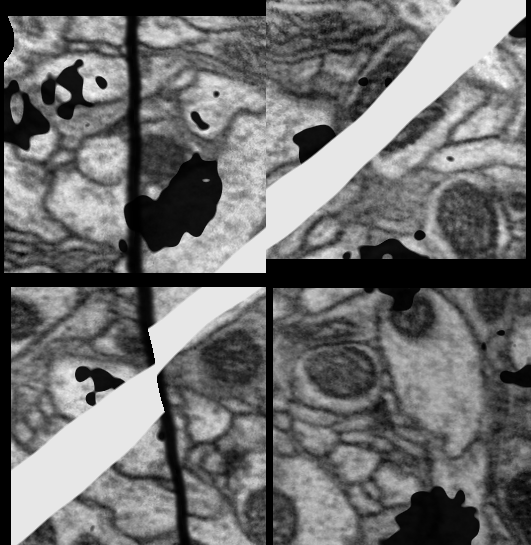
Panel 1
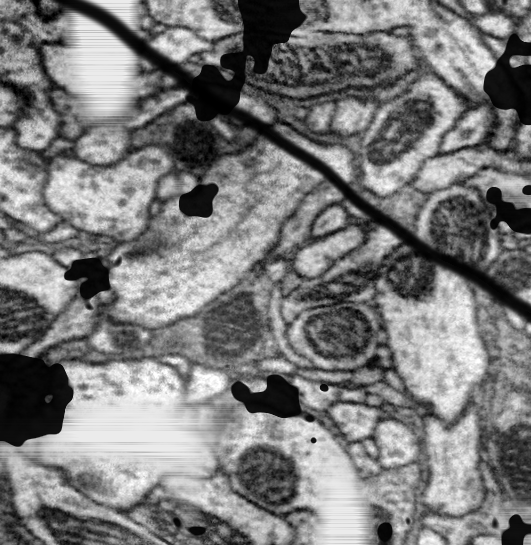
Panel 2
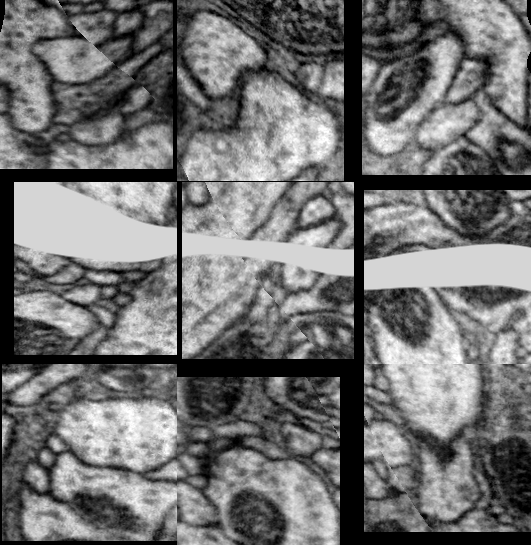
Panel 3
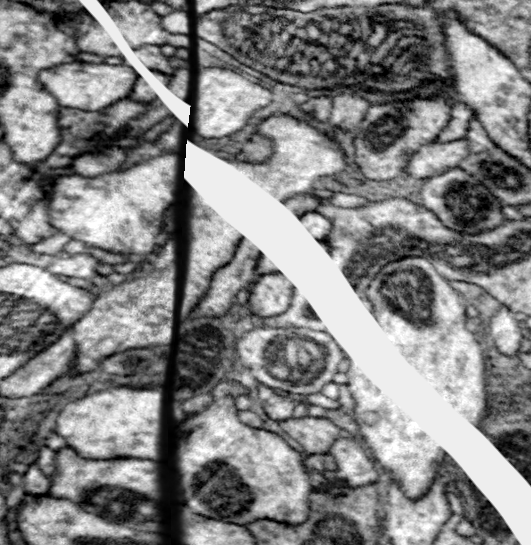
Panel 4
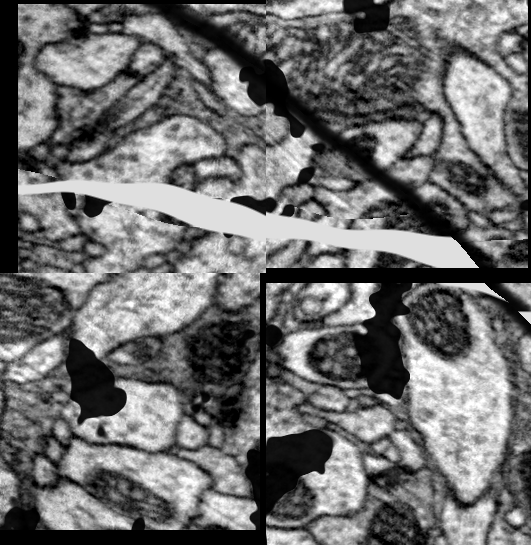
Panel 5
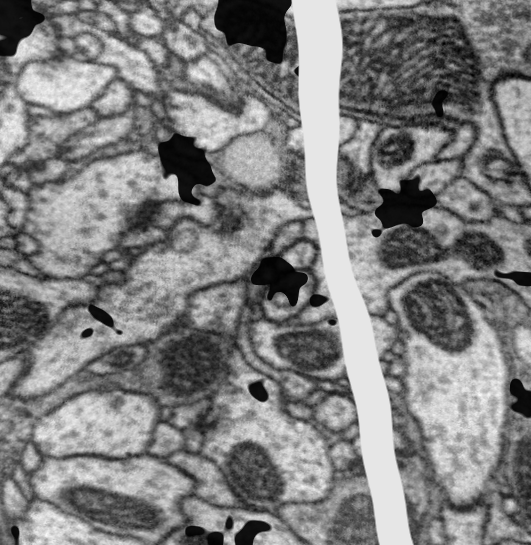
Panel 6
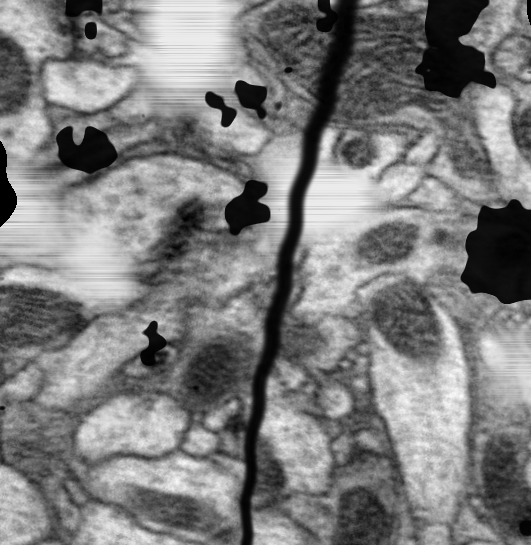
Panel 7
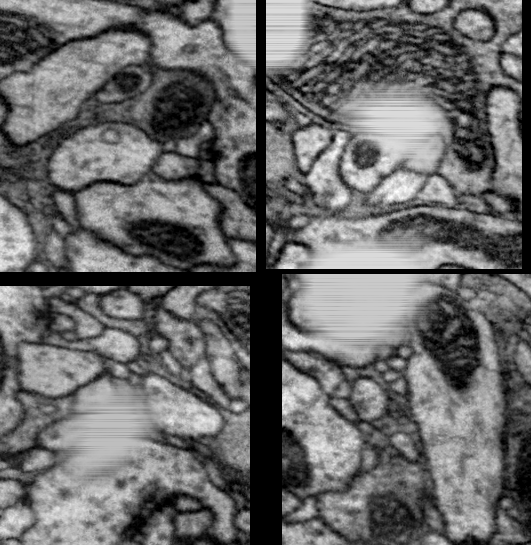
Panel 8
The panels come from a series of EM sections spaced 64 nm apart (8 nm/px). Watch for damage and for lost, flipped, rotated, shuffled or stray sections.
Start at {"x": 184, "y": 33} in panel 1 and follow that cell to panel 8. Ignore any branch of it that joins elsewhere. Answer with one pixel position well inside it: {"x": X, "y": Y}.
{"x": 122, "y": 305}

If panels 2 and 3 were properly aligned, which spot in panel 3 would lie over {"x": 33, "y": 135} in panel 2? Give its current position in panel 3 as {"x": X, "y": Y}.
{"x": 31, "y": 119}

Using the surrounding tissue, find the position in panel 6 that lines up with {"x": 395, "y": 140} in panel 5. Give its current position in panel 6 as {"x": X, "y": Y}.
{"x": 435, "y": 136}

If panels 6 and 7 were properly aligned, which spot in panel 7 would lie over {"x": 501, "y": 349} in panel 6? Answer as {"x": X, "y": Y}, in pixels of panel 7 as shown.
{"x": 464, "y": 350}

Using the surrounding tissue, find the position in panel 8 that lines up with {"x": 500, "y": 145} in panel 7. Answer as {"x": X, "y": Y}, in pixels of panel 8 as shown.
{"x": 507, "y": 144}

